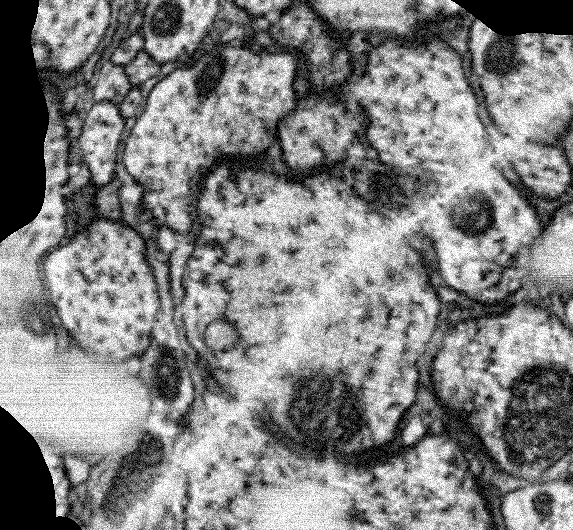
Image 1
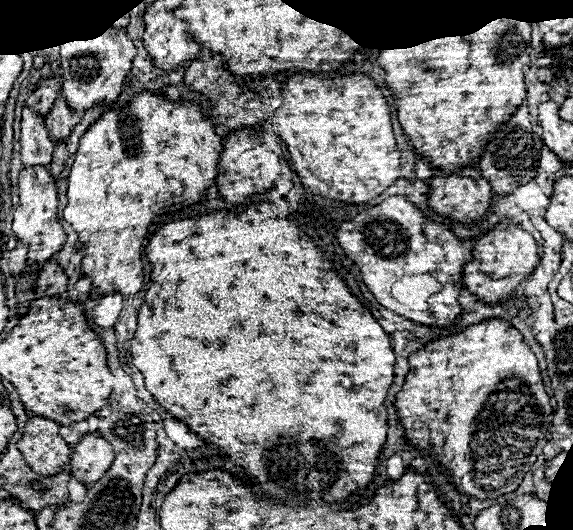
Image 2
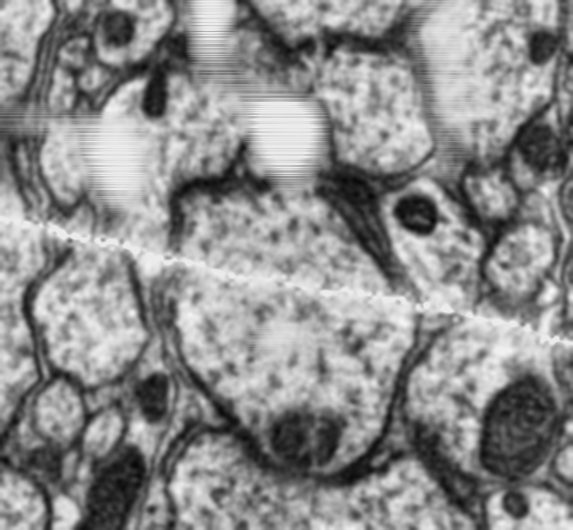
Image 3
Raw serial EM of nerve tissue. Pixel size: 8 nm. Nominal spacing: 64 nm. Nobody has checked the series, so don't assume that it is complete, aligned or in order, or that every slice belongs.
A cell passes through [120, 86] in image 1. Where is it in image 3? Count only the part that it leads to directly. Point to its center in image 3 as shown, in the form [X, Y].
[62, 98]

